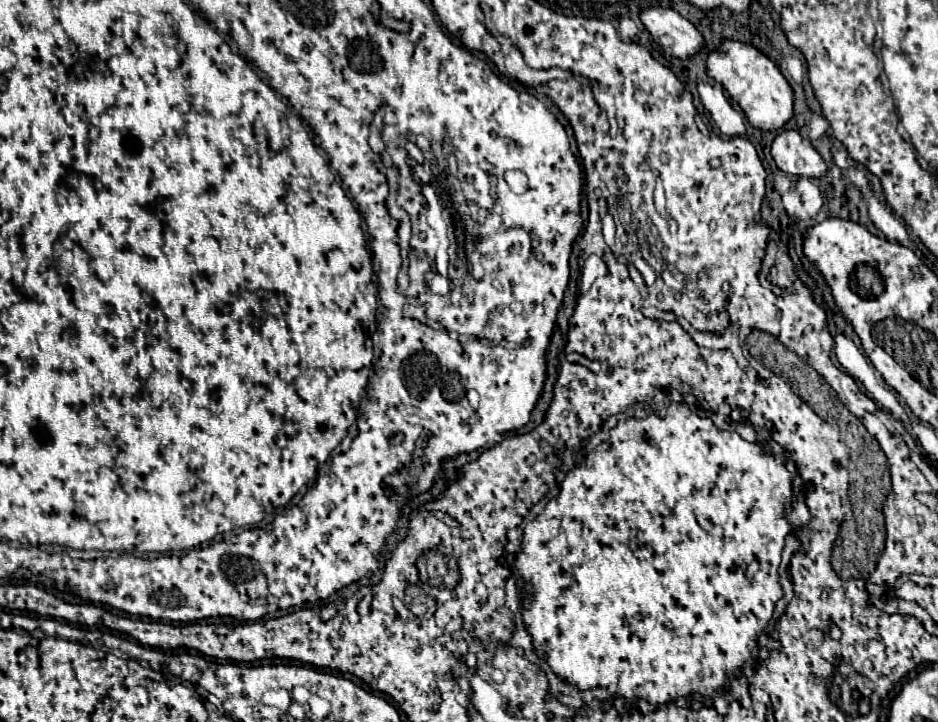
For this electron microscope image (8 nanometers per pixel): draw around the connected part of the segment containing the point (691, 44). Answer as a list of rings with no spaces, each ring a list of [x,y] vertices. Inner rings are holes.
[[[650,7],[642,11],[642,23],[662,49],[670,49],[674,57],[694,57],[704,47],[702,33],[680,13],[664,7]]]

